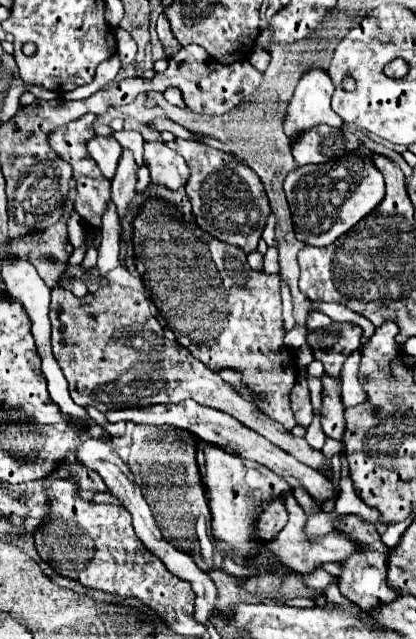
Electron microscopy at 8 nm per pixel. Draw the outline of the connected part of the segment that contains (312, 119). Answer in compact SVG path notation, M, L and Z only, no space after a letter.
M311 69L301 77L283 117L283 131L291 143L317 125L343 125L343 119L331 109L333 91L331 77L323 69Z

